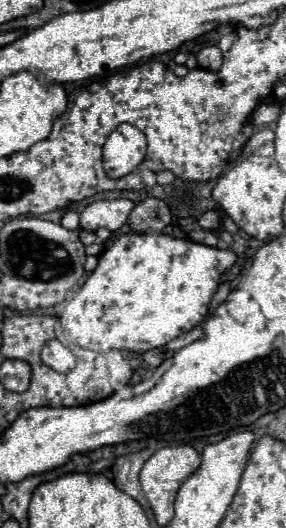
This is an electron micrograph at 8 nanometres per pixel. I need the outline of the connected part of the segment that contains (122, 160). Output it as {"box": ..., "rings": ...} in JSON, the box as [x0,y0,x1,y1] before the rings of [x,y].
{"box":[104,123,146,179],"rings":[[[122,123],[110,133],[104,145],[104,169],[112,179],[122,177],[134,171],[144,161],[144,155],[146,155],[144,133],[130,123]]]}

